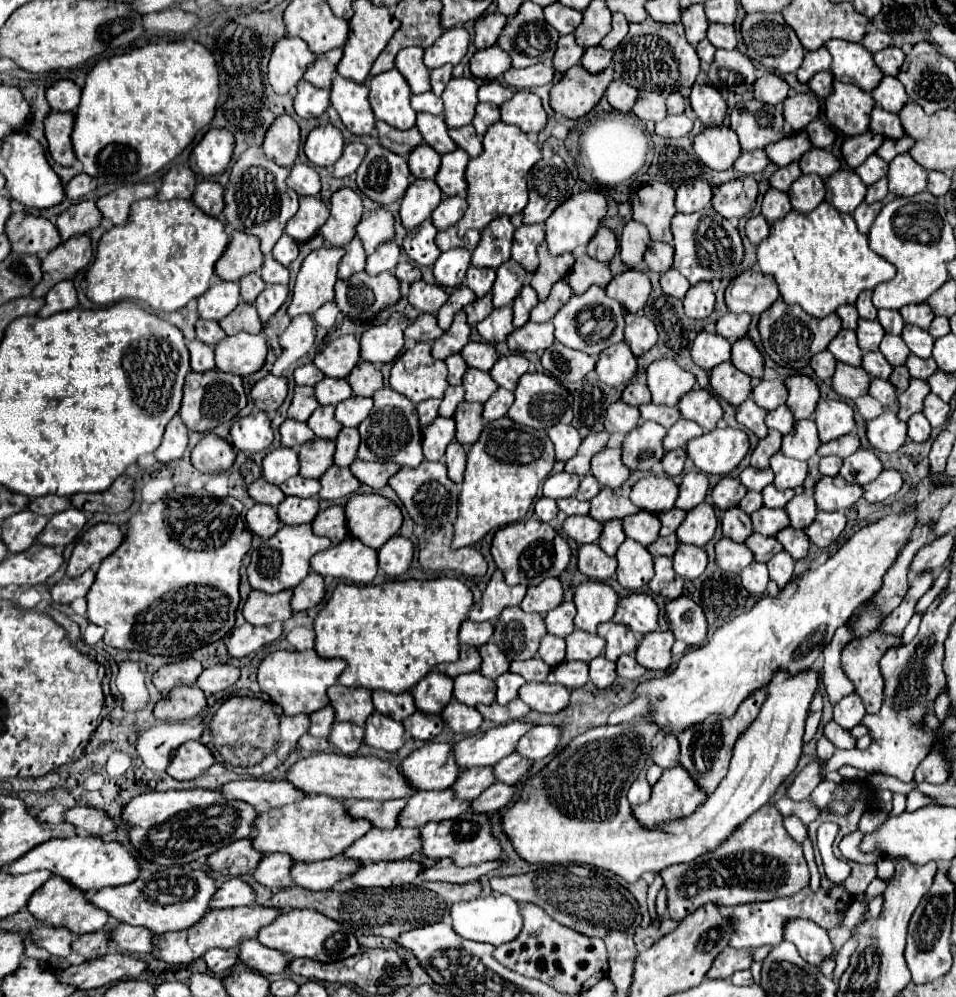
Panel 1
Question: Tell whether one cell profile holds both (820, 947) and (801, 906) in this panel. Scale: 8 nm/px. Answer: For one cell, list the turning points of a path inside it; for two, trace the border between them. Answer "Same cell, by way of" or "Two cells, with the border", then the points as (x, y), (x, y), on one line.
Two cells, with the border (784, 942), (784, 926), (789, 919), (810, 919), (811, 921), (814, 921), (819, 927), (828, 930)

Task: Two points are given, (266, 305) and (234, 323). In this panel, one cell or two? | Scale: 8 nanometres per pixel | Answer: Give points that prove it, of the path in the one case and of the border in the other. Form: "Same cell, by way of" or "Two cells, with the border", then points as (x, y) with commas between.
Two cells, with the border (254, 304), (257, 308), (257, 311), (259, 312), (259, 317), (261, 318), (261, 321), (263, 322), (264, 326)

